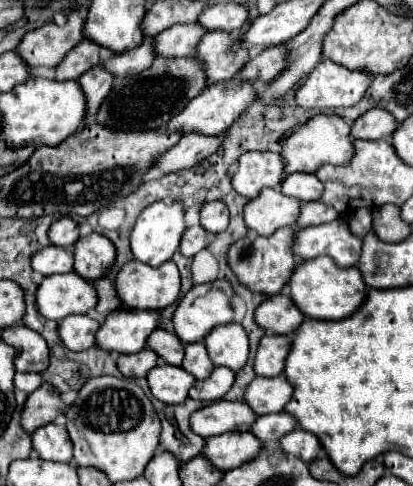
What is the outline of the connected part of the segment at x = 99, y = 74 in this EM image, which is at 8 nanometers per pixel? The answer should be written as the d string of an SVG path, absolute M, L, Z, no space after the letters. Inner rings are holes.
M95 65L93 69L89 69L87 73L83 73L79 77L79 85L81 85L81 89L85 93L85 101L89 105L89 109L85 113L85 125L87 125L95 119L101 101L107 97L109 89L113 85L113 75L109 75L105 69L101 69L101 65Z

